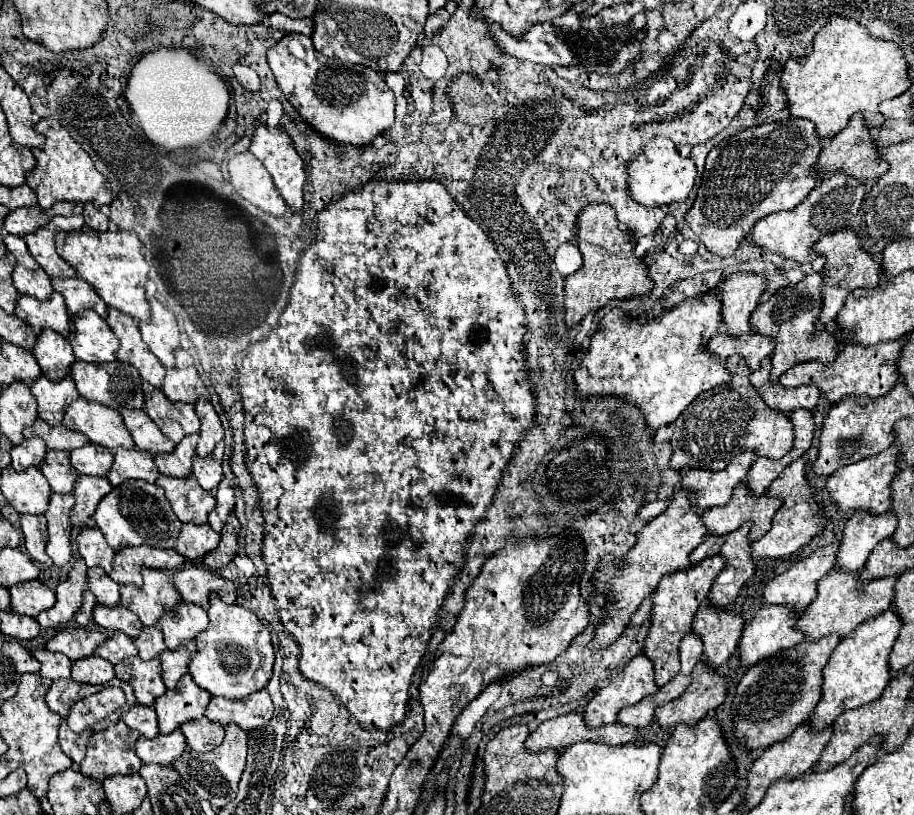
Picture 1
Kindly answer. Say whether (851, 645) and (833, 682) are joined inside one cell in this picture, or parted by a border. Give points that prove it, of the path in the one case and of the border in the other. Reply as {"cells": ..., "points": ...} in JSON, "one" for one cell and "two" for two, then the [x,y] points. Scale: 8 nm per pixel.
{"cells":"one","points":[[852,668]]}

